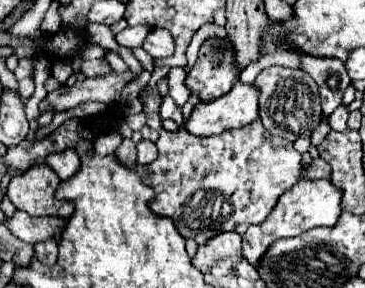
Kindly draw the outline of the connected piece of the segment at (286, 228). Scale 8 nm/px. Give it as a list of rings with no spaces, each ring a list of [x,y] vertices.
[[[305,163],[301,165],[301,181],[297,181],[297,185],[293,185],[289,191],[285,191],[281,195],[281,199],[277,201],[277,207],[273,207],[273,211],[269,213],[267,221],[259,223],[259,225],[251,225],[245,235],[243,235],[243,257],[257,269],[259,259],[267,253],[269,245],[273,245],[273,241],[279,239],[287,239],[287,237],[297,237],[313,227],[333,227],[341,215],[341,195],[343,191],[337,189],[331,179],[321,179],[321,181],[309,181],[305,177]]]

